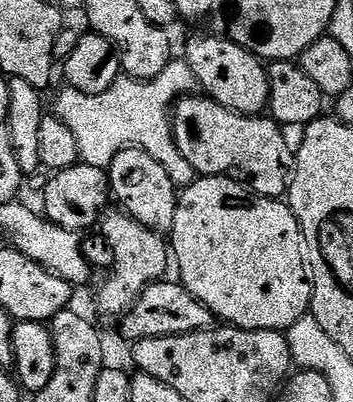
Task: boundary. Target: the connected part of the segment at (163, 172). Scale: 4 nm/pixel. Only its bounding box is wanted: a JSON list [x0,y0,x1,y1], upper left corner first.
[108,147,179,233]

